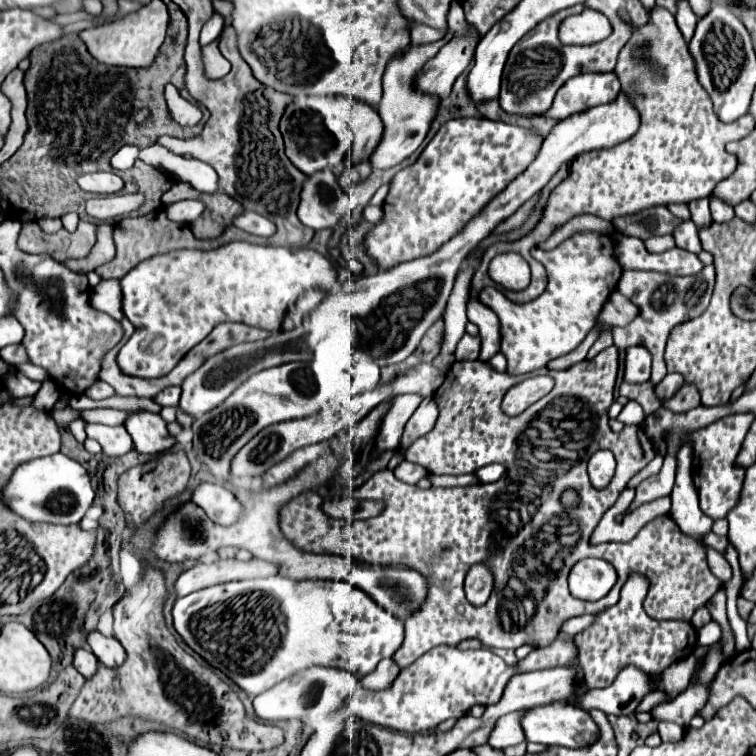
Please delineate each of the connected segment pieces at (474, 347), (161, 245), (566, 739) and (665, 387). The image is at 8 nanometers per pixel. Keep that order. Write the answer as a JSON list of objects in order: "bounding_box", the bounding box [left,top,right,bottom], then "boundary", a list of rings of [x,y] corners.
[{"bounding_box":[456,334,480,360],"boundary":[[[464,334],[456,346],[456,360],[476,360],[480,352],[480,338]]]},{"bounding_box":[96,218,212,278],"boundary":[[[124,218],[114,226],[114,244],[116,244],[116,258],[104,266],[100,266],[96,272],[106,278],[122,278],[126,276],[136,264],[140,264],[146,258],[152,258],[156,254],[182,250],[182,248],[212,248],[212,240],[200,240],[192,234],[188,224],[142,224],[142,218]]]},{"bounding_box":[520,702,596,748],"boundary":[[[552,702],[546,706],[536,706],[530,708],[522,720],[520,726],[524,730],[524,738],[526,742],[538,742],[544,746],[566,746],[566,748],[580,748],[580,746],[588,746],[592,742],[596,742],[596,726],[592,724],[592,718],[580,710],[580,708],[572,708],[570,704],[564,702]]]},{"bounding_box":[656,374,684,398],"boundary":[[[668,374],[660,382],[660,386],[656,386],[656,396],[658,398],[670,398],[682,384],[684,384],[684,378],[680,374]]]}]

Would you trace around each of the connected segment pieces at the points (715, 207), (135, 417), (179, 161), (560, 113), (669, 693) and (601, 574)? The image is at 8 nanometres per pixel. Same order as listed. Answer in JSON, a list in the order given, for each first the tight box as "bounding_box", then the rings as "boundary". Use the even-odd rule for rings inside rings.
[{"bounding_box":[710,196,734,222],"boundary":[[[710,196],[710,212],[714,222],[728,222],[734,218],[734,208],[726,206],[726,202],[722,202],[718,196]]]},{"bounding_box":[124,414,176,454],"boundary":[[[130,414],[124,426],[134,440],[134,448],[140,454],[160,454],[176,444],[176,438],[170,436],[170,432],[166,430],[166,422],[160,418],[160,414]]]},{"bounding_box":[138,144,218,192],"boundary":[[[160,144],[140,150],[138,158],[142,158],[146,164],[152,164],[158,170],[170,174],[174,180],[192,184],[200,192],[216,192],[218,190],[216,170],[212,170],[212,166],[202,160],[178,156]]]},{"bounding_box":[546,72,620,120],"boundary":[[[614,72],[612,74],[580,74],[580,78],[572,78],[572,82],[566,82],[558,90],[552,110],[548,110],[546,116],[564,120],[588,108],[614,102],[618,92],[620,92],[620,82],[616,80]]]},{"bounding_box":[656,656,698,702],"boundary":[[[688,656],[680,662],[674,662],[658,676],[656,688],[666,694],[666,702],[672,702],[680,692],[684,692],[690,686],[690,678],[696,668],[696,662],[698,662],[696,656]]]},{"bounding_box":[570,558,616,600],"boundary":[[[584,558],[570,572],[570,592],[580,600],[600,600],[616,584],[616,570],[606,560]]]}]

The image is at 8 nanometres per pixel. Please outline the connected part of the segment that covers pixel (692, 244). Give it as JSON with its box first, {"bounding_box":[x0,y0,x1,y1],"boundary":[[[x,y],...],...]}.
{"bounding_box":[674,220,702,254],"boundary":[[[686,220],[686,222],[680,222],[674,232],[674,242],[678,248],[686,250],[686,252],[692,252],[692,254],[698,254],[702,250],[700,246],[700,238],[698,238],[698,228],[692,220]]]}

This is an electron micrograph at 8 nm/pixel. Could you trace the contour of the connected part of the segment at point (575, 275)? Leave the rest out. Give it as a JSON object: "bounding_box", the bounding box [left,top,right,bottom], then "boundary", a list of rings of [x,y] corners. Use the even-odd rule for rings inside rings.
{"bounding_box":[478,232,620,374],"boundary":[[[578,232],[554,250],[532,250],[532,256],[548,272],[548,294],[538,296],[526,304],[514,304],[504,294],[486,286],[478,292],[478,300],[488,306],[500,320],[500,352],[506,356],[506,374],[528,374],[550,360],[572,352],[586,334],[620,280],[620,262],[614,256],[616,240],[608,234]]]}

